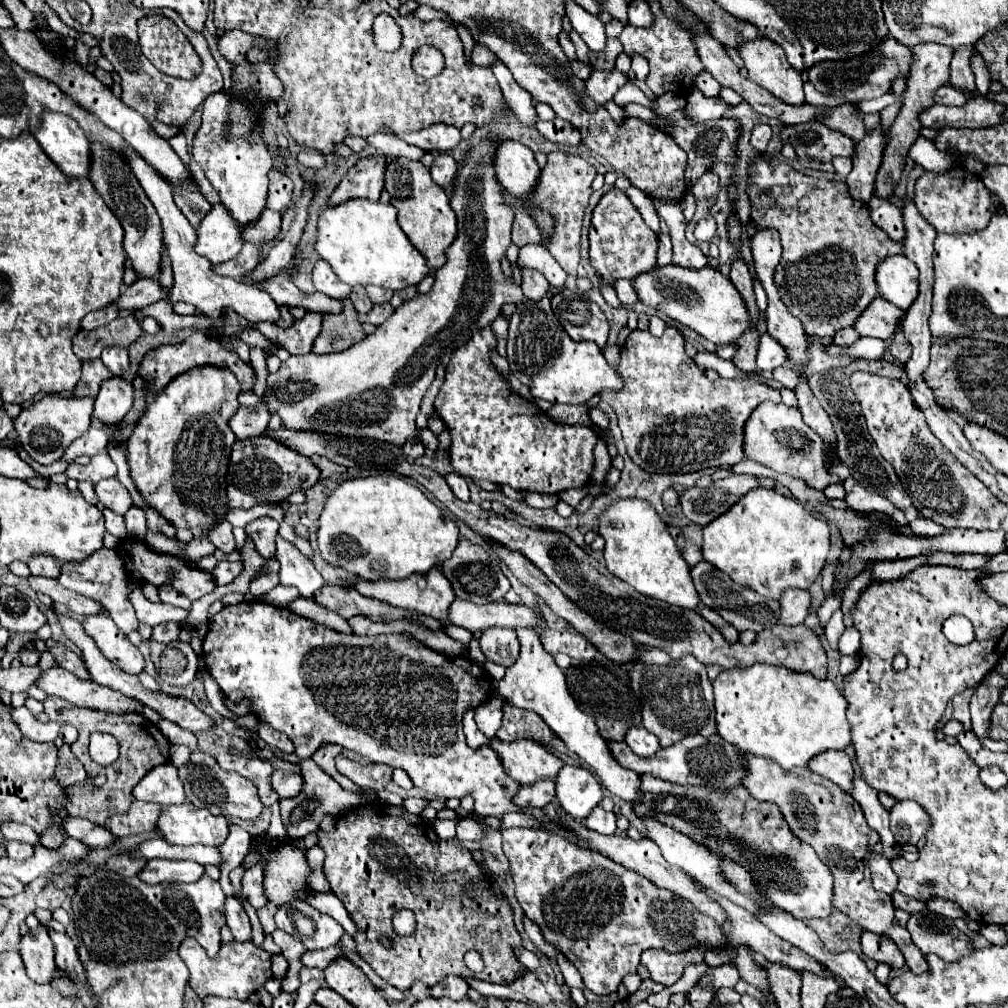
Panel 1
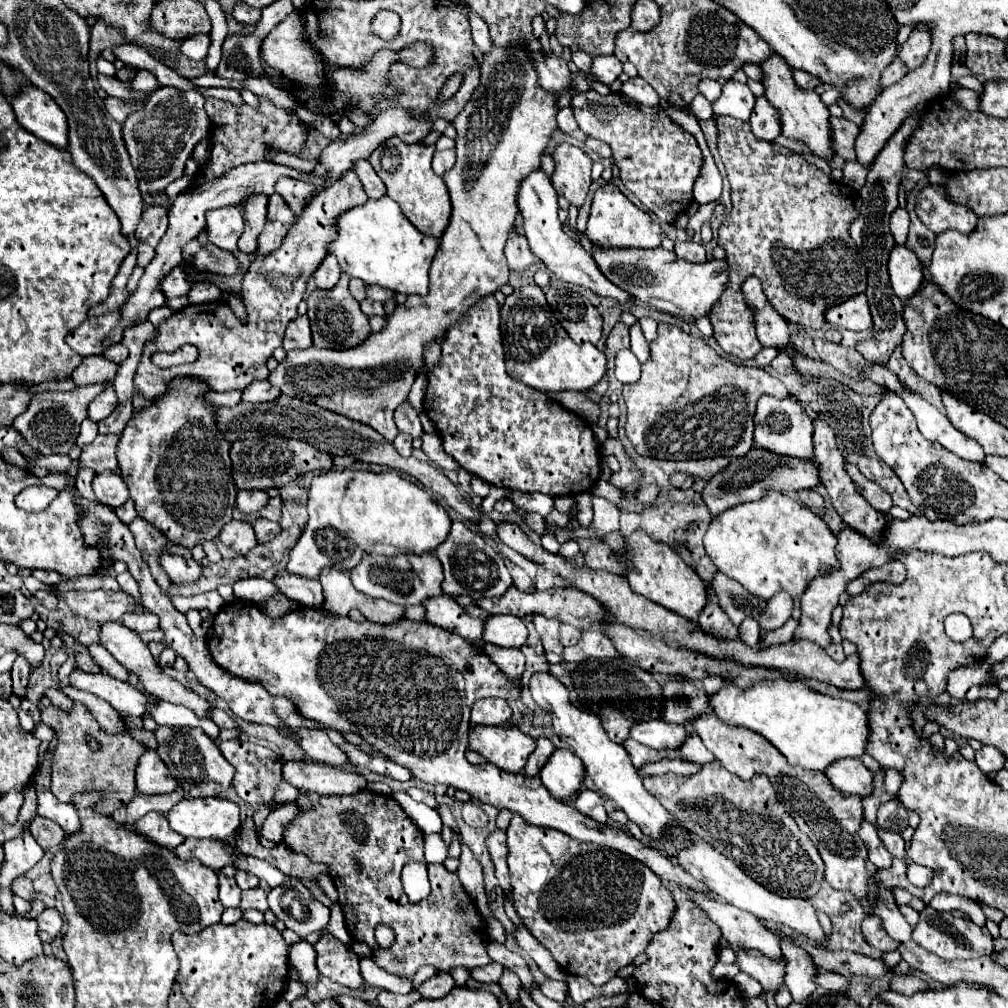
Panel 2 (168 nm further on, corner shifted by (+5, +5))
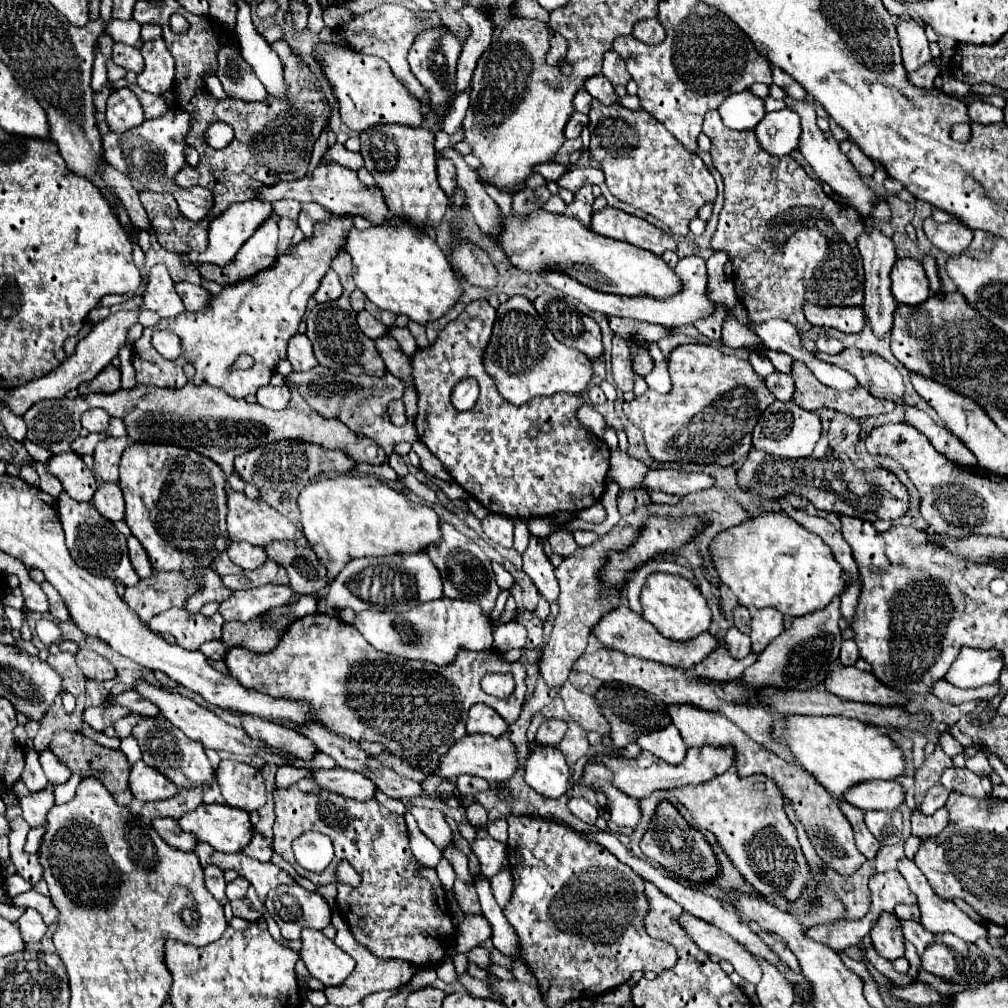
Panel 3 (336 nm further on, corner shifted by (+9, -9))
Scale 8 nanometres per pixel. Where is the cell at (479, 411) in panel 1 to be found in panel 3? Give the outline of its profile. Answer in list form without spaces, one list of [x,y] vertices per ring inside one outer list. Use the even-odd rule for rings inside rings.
[[[475,300],[443,328],[435,344],[413,354],[413,378],[419,394],[419,412],[415,418],[419,440],[425,442],[427,448],[443,462],[445,470],[463,490],[467,490],[477,502],[495,514],[509,518],[537,518],[553,512],[579,512],[593,506],[601,500],[605,490],[603,480],[609,472],[609,446],[603,440],[591,436],[577,422],[575,412],[585,402],[583,396],[553,394],[551,398],[535,398],[535,402],[523,406],[513,406],[503,396],[499,396],[495,382],[483,366],[483,354],[491,338],[493,324],[495,308],[491,308],[487,300]],[[467,376],[477,378],[481,396],[473,410],[457,412],[451,406],[449,396],[453,386]]]

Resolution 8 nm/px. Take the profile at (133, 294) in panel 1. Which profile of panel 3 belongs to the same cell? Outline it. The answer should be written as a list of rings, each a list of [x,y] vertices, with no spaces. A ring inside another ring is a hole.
[[[183,280],[183,282],[175,282],[175,290],[181,296],[185,310],[189,310],[189,312],[199,312],[209,306],[211,294],[203,286],[195,286],[195,284]]]

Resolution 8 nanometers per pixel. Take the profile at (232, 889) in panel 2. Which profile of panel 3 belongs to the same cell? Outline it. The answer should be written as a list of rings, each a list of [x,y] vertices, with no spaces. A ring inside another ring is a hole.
[[[207,866],[205,868],[205,886],[207,890],[213,894],[213,898],[225,906],[229,904],[229,898],[225,896],[225,880],[223,880],[223,872],[215,866]]]

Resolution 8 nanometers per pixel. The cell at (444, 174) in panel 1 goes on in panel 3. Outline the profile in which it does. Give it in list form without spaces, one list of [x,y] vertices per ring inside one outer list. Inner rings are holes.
[[[439,158],[437,160],[437,180],[441,190],[451,196],[455,186],[457,186],[457,178],[455,178],[455,164],[451,164],[449,158]]]

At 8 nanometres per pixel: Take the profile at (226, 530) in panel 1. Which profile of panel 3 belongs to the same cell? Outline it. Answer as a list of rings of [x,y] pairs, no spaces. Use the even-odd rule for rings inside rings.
[[[231,542],[227,546],[227,554],[231,562],[241,566],[243,570],[255,570],[267,560],[267,554],[263,552],[263,548],[251,546],[247,542]]]

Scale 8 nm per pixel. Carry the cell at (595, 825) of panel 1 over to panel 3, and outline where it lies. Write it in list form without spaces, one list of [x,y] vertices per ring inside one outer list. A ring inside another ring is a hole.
[[[571,798],[567,806],[569,806],[569,810],[571,810],[579,820],[583,820],[585,824],[595,824],[595,820],[599,818],[597,808],[591,806],[585,798]]]

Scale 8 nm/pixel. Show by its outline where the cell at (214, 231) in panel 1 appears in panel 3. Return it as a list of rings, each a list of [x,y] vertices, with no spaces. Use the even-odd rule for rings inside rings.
[[[237,202],[209,224],[209,248],[199,256],[201,262],[227,266],[245,240],[257,230],[259,222],[271,216],[271,204],[267,202]]]

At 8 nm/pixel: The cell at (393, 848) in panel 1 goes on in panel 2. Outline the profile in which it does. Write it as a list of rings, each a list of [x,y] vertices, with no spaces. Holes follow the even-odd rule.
[[[299,790],[299,798],[295,800],[299,806],[299,814],[287,824],[283,832],[283,844],[291,850],[305,854],[313,862],[325,862],[331,868],[331,878],[335,888],[339,890],[339,904],[345,914],[345,924],[355,940],[367,942],[375,954],[373,960],[381,968],[391,974],[413,978],[415,972],[423,964],[433,964],[437,970],[447,972],[453,966],[485,966],[489,964],[489,956],[485,950],[485,928],[483,920],[477,914],[477,908],[469,894],[463,890],[457,872],[449,872],[443,864],[427,864],[431,894],[421,902],[409,902],[407,894],[401,886],[401,868],[409,862],[425,862],[423,856],[423,832],[409,820],[405,810],[391,798],[377,794],[373,790],[361,790],[351,796],[315,796],[315,792]],[[355,862],[361,862],[361,870],[357,870]],[[379,924],[389,926],[395,932],[395,942],[391,948],[379,948],[375,940],[375,928]]]

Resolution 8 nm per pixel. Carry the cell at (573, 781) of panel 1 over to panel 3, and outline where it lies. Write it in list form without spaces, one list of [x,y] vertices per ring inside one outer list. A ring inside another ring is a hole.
[[[535,748],[525,760],[525,782],[545,798],[561,798],[567,792],[571,768],[557,748]]]

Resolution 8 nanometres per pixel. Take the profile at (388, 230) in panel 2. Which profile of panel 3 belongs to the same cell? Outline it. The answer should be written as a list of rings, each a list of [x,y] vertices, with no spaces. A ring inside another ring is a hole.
[[[383,222],[379,226],[371,226],[367,230],[353,228],[349,232],[345,248],[347,248],[345,252],[353,260],[353,266],[359,272],[353,280],[355,286],[367,296],[369,302],[377,304],[383,310],[391,310],[395,314],[407,314],[409,320],[427,324],[429,320],[437,320],[443,314],[447,314],[461,296],[461,280],[453,272],[443,250],[437,246],[437,242],[431,236],[427,236],[425,232],[423,234],[415,232],[413,226],[399,224],[399,222]]]

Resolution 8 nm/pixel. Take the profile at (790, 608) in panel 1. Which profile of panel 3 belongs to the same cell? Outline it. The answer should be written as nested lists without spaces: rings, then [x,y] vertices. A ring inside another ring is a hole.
[[[761,608],[753,612],[751,618],[751,642],[753,652],[759,654],[771,640],[775,640],[783,632],[783,614],[775,608]]]

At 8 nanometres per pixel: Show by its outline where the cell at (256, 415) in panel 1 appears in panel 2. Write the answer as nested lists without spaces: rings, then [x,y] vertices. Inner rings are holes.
[[[255,380],[255,384],[251,384],[247,390],[243,390],[243,402],[271,402],[275,398],[279,398],[281,392],[279,388],[275,388],[269,380]]]

